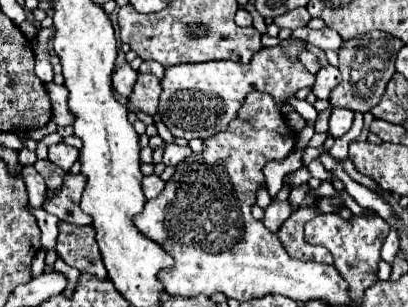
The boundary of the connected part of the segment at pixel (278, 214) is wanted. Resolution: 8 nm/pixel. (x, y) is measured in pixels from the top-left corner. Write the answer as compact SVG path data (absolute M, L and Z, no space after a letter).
M281 201L281 203L271 203L267 209L265 209L265 215L261 219L261 223L271 229L271 233L277 233L281 223L293 213L291 205L287 201Z

